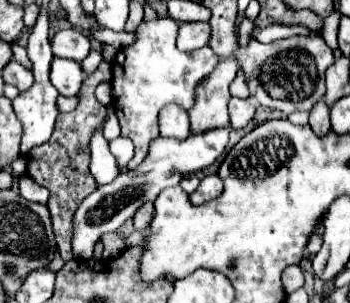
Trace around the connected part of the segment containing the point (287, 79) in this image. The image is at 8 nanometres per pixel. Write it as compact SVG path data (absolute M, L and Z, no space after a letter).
M291 36L291 38L275 40L275 42L269 42L269 44L261 44L257 40L251 40L247 46L243 46L243 48L239 46L235 50L233 58L237 60L237 64L241 66L241 70L245 74L251 96L261 106L281 110L285 116L289 116L295 110L311 112L313 104L319 102L325 94L325 70L333 64L333 52L321 36Z

